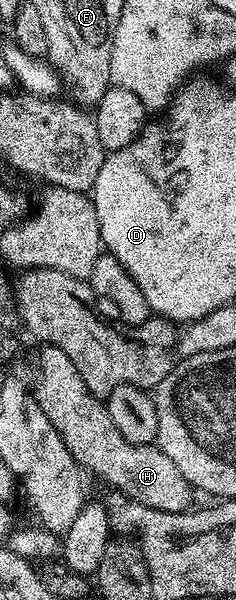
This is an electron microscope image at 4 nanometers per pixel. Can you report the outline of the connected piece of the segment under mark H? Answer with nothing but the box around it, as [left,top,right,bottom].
[31,344,195,513]

